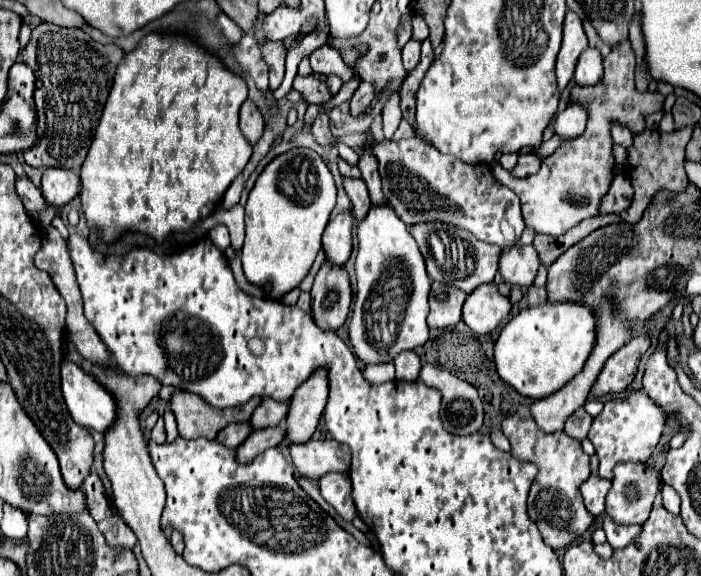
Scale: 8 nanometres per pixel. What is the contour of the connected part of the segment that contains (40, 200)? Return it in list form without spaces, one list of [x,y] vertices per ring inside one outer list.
[[[18,178],[16,180],[16,192],[18,192],[26,212],[42,212],[44,208],[48,208],[42,192],[28,178]]]

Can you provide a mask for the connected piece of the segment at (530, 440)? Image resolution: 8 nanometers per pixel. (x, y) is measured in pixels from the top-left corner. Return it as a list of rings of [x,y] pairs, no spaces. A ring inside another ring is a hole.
[[[520,406],[514,414],[506,416],[502,420],[502,432],[510,440],[514,458],[528,460],[538,466],[538,476],[528,496],[530,518],[536,522],[544,542],[550,548],[568,548],[568,544],[576,542],[594,522],[594,516],[584,508],[584,500],[580,496],[580,486],[590,476],[590,456],[582,450],[578,440],[570,438],[564,432],[540,432],[528,412],[528,406]]]

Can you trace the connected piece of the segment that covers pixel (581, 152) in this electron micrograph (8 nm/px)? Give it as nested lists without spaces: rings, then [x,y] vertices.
[[[622,42],[614,48],[604,60],[604,78],[592,88],[576,86],[572,90],[570,102],[580,100],[588,106],[588,126],[580,138],[564,142],[554,154],[542,160],[542,166],[536,174],[526,178],[514,178],[498,162],[492,162],[492,172],[500,184],[516,192],[522,202],[522,216],[528,228],[548,236],[560,236],[566,230],[574,228],[586,218],[598,214],[600,198],[608,192],[612,182],[612,138],[610,122],[620,120],[634,134],[642,132],[646,126],[646,116],[664,110],[664,96],[660,92],[638,92],[634,84],[634,52],[630,42]]]

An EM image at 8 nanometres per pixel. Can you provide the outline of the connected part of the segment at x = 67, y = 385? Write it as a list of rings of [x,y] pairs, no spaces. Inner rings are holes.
[[[68,358],[62,362],[62,394],[64,394],[66,406],[68,406],[76,424],[104,434],[116,422],[118,404],[116,404],[116,398],[112,396],[112,392],[108,392],[92,374],[84,372],[78,364],[74,364]]]

